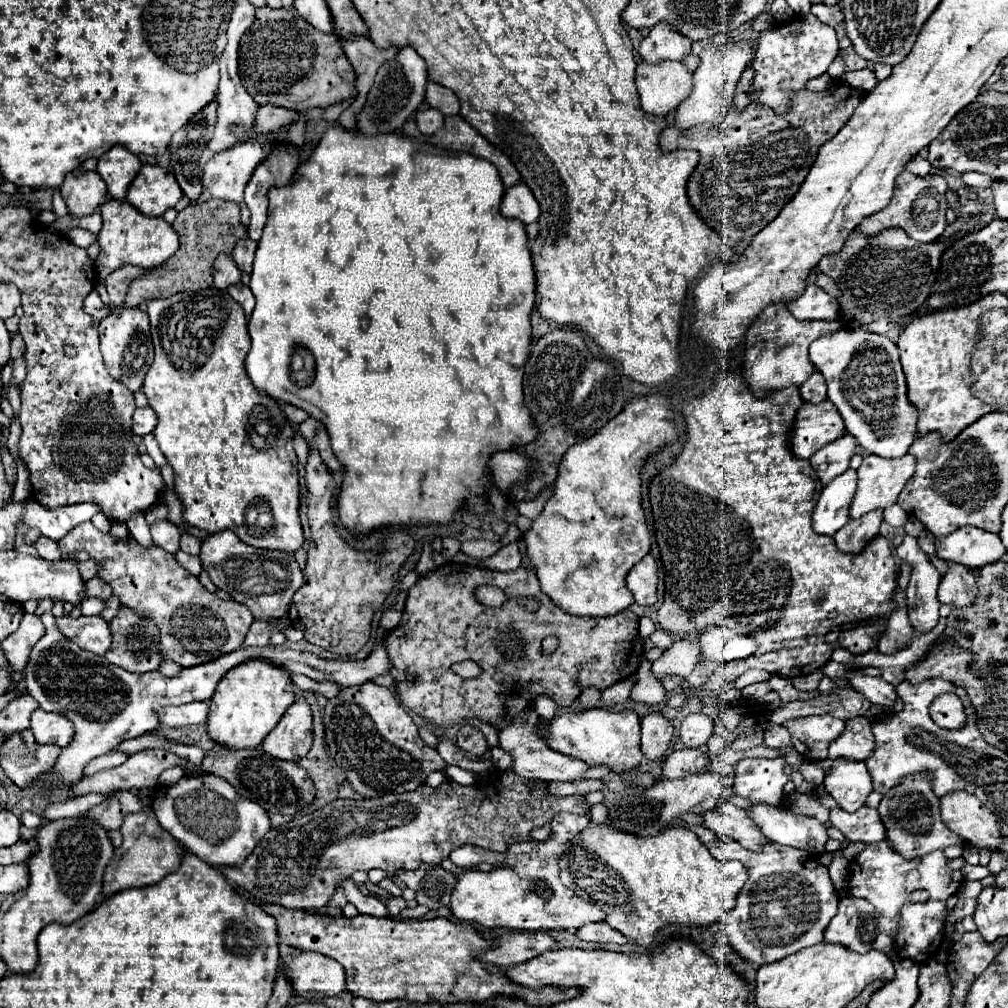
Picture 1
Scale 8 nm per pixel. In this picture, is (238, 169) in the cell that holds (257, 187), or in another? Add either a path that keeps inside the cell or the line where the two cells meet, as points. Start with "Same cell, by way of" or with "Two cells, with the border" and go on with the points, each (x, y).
Two cells, with the border (247, 227), (251, 213), (245, 202), (245, 188), (251, 174), (254, 174), (255, 168), (262, 164), (263, 161)

